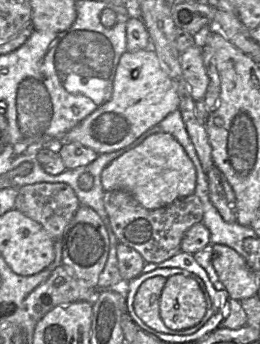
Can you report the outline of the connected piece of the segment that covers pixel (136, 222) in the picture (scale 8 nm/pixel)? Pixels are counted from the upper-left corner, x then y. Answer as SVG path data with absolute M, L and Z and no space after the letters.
M125 190L105 191L104 206L119 243L139 252L146 263L161 263L181 251L185 232L202 222L204 215L203 204L195 193L161 208L146 209Z

